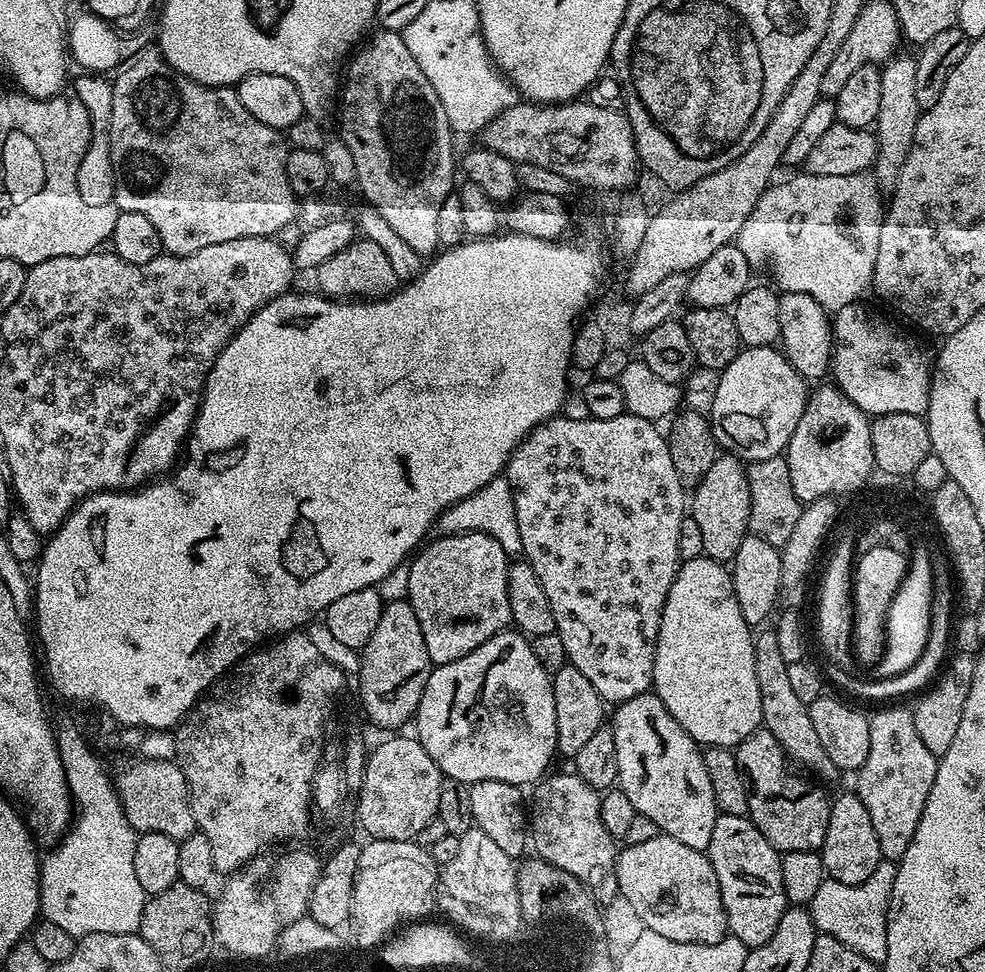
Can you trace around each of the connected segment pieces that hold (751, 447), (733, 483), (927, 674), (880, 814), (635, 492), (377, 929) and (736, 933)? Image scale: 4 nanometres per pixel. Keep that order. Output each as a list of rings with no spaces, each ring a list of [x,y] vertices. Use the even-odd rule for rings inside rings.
[[[775,347],[744,348],[719,373],[716,392],[712,395],[711,428],[717,437],[725,436],[734,447],[741,448],[736,450],[742,453],[745,461],[755,462],[779,456],[787,449],[794,434],[794,426],[798,426],[798,418],[802,418],[802,410],[808,401],[809,391],[809,385],[804,377],[797,374],[783,351]]]
[[[717,455],[713,465],[710,466],[704,477],[696,484],[690,496],[690,517],[698,522],[702,533],[703,555],[712,560],[731,562],[736,556],[738,546],[742,546],[742,538],[750,534],[750,482],[748,481],[748,468],[739,455]]]
[[[937,563],[932,570],[934,596],[931,606],[931,628],[929,630],[929,636],[927,636],[926,646],[915,665],[913,665],[910,670],[901,672],[897,676],[875,678],[876,680],[862,680],[852,674],[848,674],[848,670],[843,665],[830,662],[825,665],[824,673],[831,685],[833,683],[840,688],[844,688],[848,693],[864,700],[884,700],[880,702],[886,702],[889,701],[886,700],[888,698],[896,698],[902,694],[908,694],[920,687],[920,689],[923,689],[937,675],[937,672],[941,669],[941,666],[947,657],[946,648],[950,636],[952,596],[954,600],[952,572],[949,565],[947,563],[944,564]],[[950,582],[952,583],[952,586]]]
[[[884,706],[880,713],[875,717],[874,715],[869,719],[868,725],[870,726],[870,754],[866,754],[866,762],[860,769],[858,769],[858,775],[855,777],[856,785],[854,785],[854,791],[857,796],[862,798],[862,806],[866,806],[866,810],[870,810],[870,822],[874,822],[874,830],[878,834],[878,846],[880,847],[880,855],[885,860],[898,862],[906,854],[906,850],[910,850],[910,842],[914,842],[914,830],[918,826],[918,822],[922,818],[924,813],[924,803],[926,798],[930,794],[930,790],[934,786],[934,778],[936,777],[936,765],[938,758],[933,754],[931,750],[926,746],[926,742],[922,742],[922,738],[918,736],[918,730],[914,726],[914,718],[912,717],[912,708],[906,706],[906,708],[886,708],[890,706]]]
[[[557,414],[552,419],[537,424],[508,458],[506,479],[512,491],[518,534],[522,538],[523,555],[532,565],[534,574],[538,574],[538,582],[542,582],[542,590],[546,590],[550,610],[554,610],[555,633],[560,636],[562,646],[565,647],[567,663],[582,670],[582,674],[590,678],[594,690],[598,690],[605,702],[629,700],[652,688],[652,667],[656,657],[656,639],[662,610],[676,571],[682,563],[678,534],[686,517],[686,487],[670,458],[665,433],[660,433],[653,421],[631,414],[614,418],[583,418],[584,420],[575,420],[572,416],[564,415]]]
[[[369,839],[361,847],[354,878],[354,898],[348,924],[352,940],[360,948],[379,949],[387,938],[409,922],[423,921],[433,914],[438,892],[438,866],[431,851],[415,840]]]
[[[717,815],[706,849],[721,888],[727,931],[750,950],[770,942],[782,914],[790,907],[782,886],[781,853],[756,829],[748,816]]]

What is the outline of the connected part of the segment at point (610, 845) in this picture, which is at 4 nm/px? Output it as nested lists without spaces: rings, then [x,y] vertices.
[[[575,771],[560,772],[557,776],[548,774],[535,785],[536,797],[530,800],[530,844],[536,847],[535,855],[566,870],[574,878],[581,880],[589,889],[597,890],[603,884],[611,885],[614,880],[614,869],[618,853],[617,841],[606,828],[602,826],[600,818],[601,793],[592,788],[577,776]]]

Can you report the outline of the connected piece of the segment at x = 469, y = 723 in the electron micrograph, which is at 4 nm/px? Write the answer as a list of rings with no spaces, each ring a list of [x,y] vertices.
[[[516,630],[499,632],[494,638],[482,642],[478,650],[454,662],[435,665],[426,682],[426,690],[422,690],[415,724],[420,745],[430,758],[434,758],[441,773],[465,786],[482,780],[535,785],[549,771],[552,756],[557,755],[552,676],[539,664],[529,637]]]

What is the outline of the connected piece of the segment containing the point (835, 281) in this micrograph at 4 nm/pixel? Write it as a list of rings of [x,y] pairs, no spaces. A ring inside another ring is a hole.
[[[799,174],[793,178],[789,184],[773,183],[760,196],[756,209],[746,218],[745,224],[742,226],[740,233],[736,235],[735,243],[742,250],[742,254],[746,254],[749,258],[755,257],[755,252],[765,252],[772,259],[772,272],[780,279],[779,287],[784,292],[801,292],[802,294],[810,294],[810,298],[814,298],[829,313],[835,314],[840,311],[842,306],[857,303],[861,299],[860,296],[864,291],[869,291],[870,274],[874,270],[874,262],[878,258],[878,234],[880,233],[880,222],[882,219],[882,204],[880,208],[880,196],[877,185],[870,182],[867,175],[859,176],[810,176],[807,174]]]

